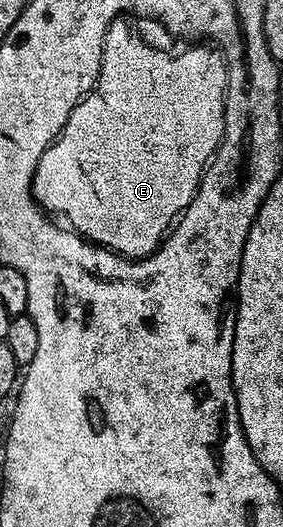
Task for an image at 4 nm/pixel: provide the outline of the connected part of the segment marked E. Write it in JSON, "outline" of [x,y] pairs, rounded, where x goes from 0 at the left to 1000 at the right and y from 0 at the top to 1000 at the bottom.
{"outline":[[[438,32],[413,34],[378,53],[343,161],[290,186],[286,195],[251,213],[251,220],[237,220],[237,235],[212,241],[201,264],[173,271],[163,285],[145,287],[145,302],[117,336],[117,376],[127,378],[134,391],[177,408],[219,406],[233,414],[226,419],[314,459],[371,467],[442,490],[473,491],[516,490],[523,482],[555,476],[583,457],[583,446],[675,387],[710,347],[710,332],[763,292],[795,249],[795,171],[809,165],[809,133],[795,125],[795,110],[777,95],[739,83],[671,85],[682,87],[671,95],[625,104],[551,102],[519,82],[498,80],[491,66],[470,65],[466,53],[442,40]]]}

